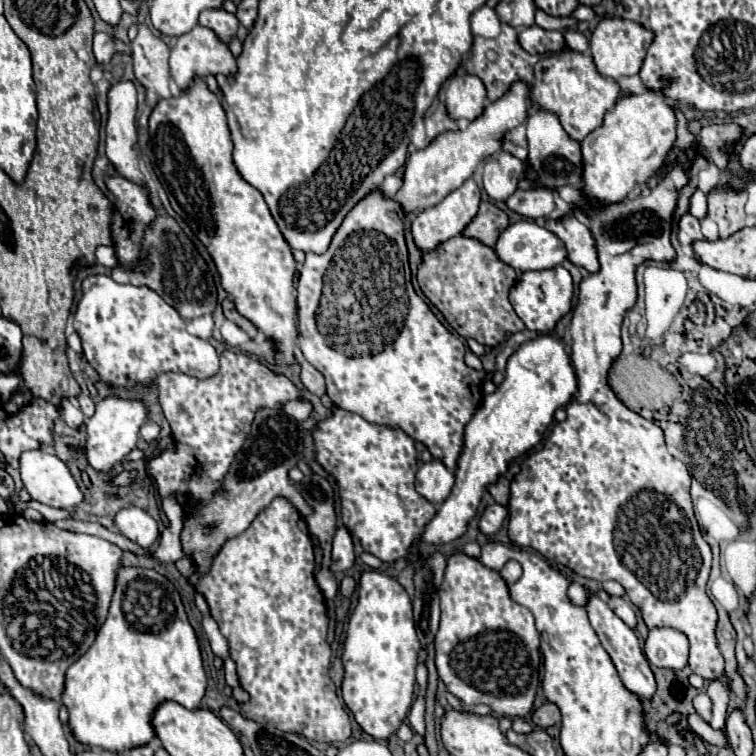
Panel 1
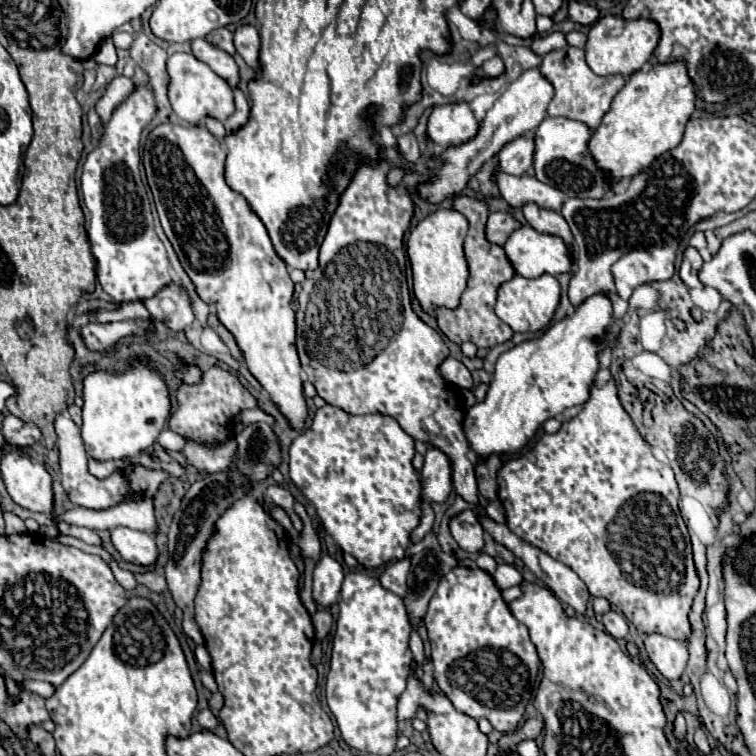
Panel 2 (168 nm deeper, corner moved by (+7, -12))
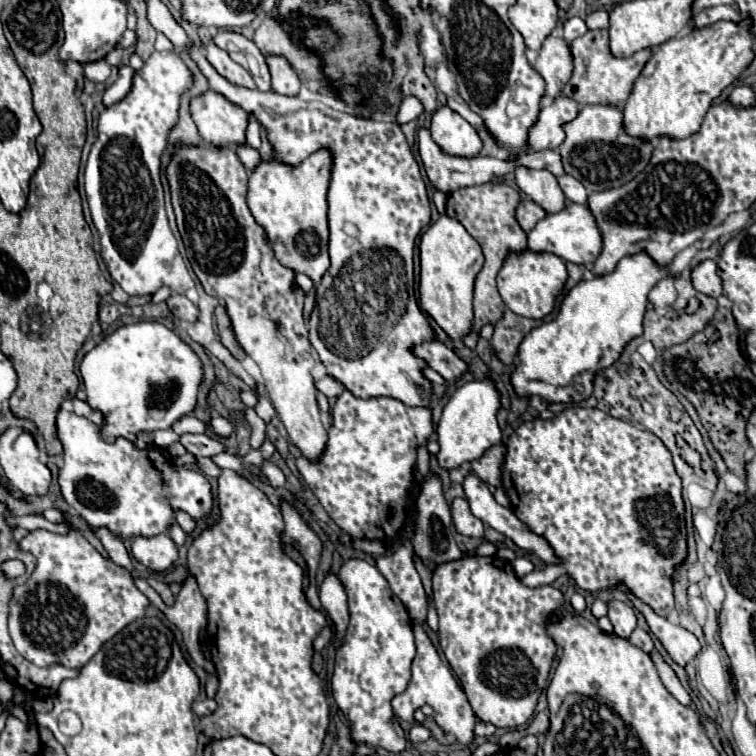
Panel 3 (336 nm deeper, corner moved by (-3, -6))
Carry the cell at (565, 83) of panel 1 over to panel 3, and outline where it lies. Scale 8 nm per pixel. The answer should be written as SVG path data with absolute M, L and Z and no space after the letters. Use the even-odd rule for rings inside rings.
M589 30L585 36L571 42L573 52L573 76L565 86L565 94L575 98L579 104L613 104L623 106L631 94L631 88L641 74L645 62L651 58L651 48L635 52L631 58L615 58L607 46L607 30Z

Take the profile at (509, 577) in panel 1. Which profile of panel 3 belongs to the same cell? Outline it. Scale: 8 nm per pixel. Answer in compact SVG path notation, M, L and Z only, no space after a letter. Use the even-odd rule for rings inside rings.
M517 558L515 562L513 562L513 570L515 570L515 574L519 576L519 578L523 578L525 574L529 574L529 572L533 572L533 562L531 560L527 560L527 558Z

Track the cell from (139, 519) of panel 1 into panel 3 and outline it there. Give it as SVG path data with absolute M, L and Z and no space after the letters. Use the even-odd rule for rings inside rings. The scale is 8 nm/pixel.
M159 534L155 538L135 538L131 542L131 552L153 572L165 572L177 560L177 544L167 534Z

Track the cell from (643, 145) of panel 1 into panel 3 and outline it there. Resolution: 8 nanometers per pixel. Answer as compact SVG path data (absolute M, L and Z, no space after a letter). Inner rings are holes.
M743 18L743 22L719 20L711 26L695 28L681 38L671 38L659 44L623 106L625 130L631 136L645 138L663 134L669 134L671 138L687 138L695 134L711 102L753 62L753 38L751 18Z

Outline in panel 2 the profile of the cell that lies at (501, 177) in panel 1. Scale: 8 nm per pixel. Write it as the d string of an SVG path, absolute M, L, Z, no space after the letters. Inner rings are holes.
M521 136L505 144L499 152L499 170L511 176L531 176L533 174L533 138Z

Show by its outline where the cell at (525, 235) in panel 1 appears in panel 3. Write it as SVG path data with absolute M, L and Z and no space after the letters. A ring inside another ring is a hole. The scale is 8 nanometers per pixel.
M565 204L563 210L553 212L549 216L545 216L541 222L537 222L537 226L527 234L527 244L533 252L553 252L559 258L563 258L565 262L573 262L573 264L589 264L595 262L597 256L601 254L601 234L599 234L599 226L595 226L595 216L591 214L587 204Z

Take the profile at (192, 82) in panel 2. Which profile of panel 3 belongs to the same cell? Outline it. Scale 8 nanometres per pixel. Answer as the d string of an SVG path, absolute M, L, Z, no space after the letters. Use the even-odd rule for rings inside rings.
M213 90L193 98L191 116L203 142L213 144L215 148L227 146L235 150L247 142L245 130L249 124L249 114Z

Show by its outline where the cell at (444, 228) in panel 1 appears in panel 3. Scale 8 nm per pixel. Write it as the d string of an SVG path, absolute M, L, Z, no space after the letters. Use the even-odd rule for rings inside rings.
M445 214L421 236L419 252L419 302L451 340L463 340L473 330L473 282L483 268L483 252L477 240Z

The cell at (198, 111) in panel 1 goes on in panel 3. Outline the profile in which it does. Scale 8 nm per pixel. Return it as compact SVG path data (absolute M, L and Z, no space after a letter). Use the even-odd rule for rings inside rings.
M203 144L203 146L197 146L197 148L193 148L193 146L181 146L181 148L177 148L177 152L173 154L173 160L171 160L169 168L167 168L167 176L169 176L169 184L171 184L171 200L173 200L173 208L175 208L175 216L177 216L177 226L179 226L179 232L181 232L181 238L183 238L183 244L185 244L189 262L191 262L193 270L195 270L199 282L203 284L203 288L205 288L207 294L217 296L219 300L225 302L227 314L229 314L229 318L231 318L231 322L233 322L233 330L235 330L237 342L239 342L241 348L257 362L257 366L261 368L261 380L263 380L263 384L265 384L265 388L267 388L267 394L269 394L269 398L271 398L271 402L273 402L275 412L279 414L279 418L281 418L281 422L283 422L283 426L285 426L287 440L289 440L289 442L301 452L301 456L305 456L309 462L317 462L317 460L321 458L325 446L327 446L327 430L325 430L323 424L321 424L321 412L319 412L319 408L317 408L317 398L315 398L315 396L317 396L317 390L315 390L315 384L313 384L313 378L311 378L311 368L313 368L315 360L313 360L313 356L311 356L311 344L309 344L307 328L305 328L303 314L301 314L301 310L303 310L303 298L305 298L305 296L303 296L303 292L295 286L295 272L289 270L289 268L285 268L285 266L273 256L273 250L271 250L271 248L267 246L267 242L265 242L265 230L255 222L255 218L253 218L253 214L251 214L251 210L249 210L249 206L247 206L247 170L243 168L243 164L239 162L239 158L237 158L237 154L235 154L233 150L229 150L229 148L217 150L217 148L213 148L213 146L207 148L207 146Z

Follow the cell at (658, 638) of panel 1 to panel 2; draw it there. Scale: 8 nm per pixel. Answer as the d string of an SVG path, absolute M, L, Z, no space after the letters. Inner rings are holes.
M651 634L645 638L645 650L649 654L649 660L667 680L681 678L689 660L689 652L683 642L661 634Z

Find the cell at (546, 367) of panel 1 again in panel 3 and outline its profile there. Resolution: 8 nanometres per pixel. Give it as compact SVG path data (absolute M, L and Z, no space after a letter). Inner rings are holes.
M639 252L633 256L623 256L611 274L577 282L563 298L559 306L559 314L551 322L545 322L539 328L535 328L521 342L519 366L511 376L515 392L519 396L539 394L545 402L561 402L561 404L577 404L589 398L593 392L595 374L607 366L613 366L613 362L619 360L625 344L643 334L641 322L643 322L645 306L649 302L647 298L649 290L669 274L671 274L669 266L659 266L647 252Z

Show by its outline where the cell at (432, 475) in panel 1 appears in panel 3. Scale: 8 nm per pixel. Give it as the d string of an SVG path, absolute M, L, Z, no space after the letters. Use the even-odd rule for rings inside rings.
M485 376L481 380L471 380L459 386L449 402L443 408L443 416L437 424L437 434L439 434L439 454L437 462L441 468L453 470L463 462L471 462L479 458L487 448L495 444L503 444L501 430L497 426L497 410L501 408L501 394L495 386L495 382Z

